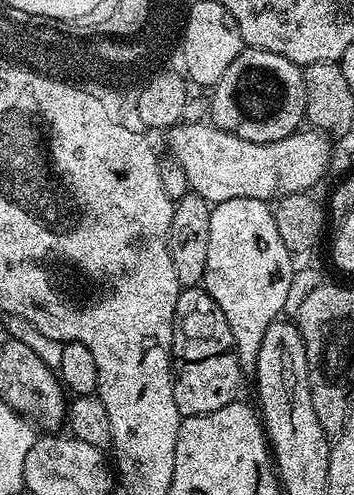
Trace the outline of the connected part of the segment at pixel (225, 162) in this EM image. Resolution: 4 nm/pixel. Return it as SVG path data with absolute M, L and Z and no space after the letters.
M195 121L192 125L185 125L186 123L179 123L166 134L167 145L169 148L170 156L175 157L177 163L181 165L182 170L185 171L185 176L188 180L188 187L190 192L201 195L207 200L208 203L218 203L221 201L228 201L229 199L257 199L258 201L270 202L272 199L278 199L289 193L306 193L314 190L314 185L322 179L327 173L327 168L331 165L331 145L326 136L318 131L296 131L290 137L285 139L277 139L273 143L249 143L249 139L241 139L237 135L233 135L224 129L218 129L213 123L206 123L202 125L201 122Z

